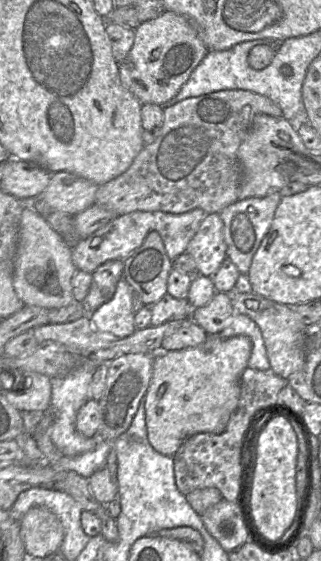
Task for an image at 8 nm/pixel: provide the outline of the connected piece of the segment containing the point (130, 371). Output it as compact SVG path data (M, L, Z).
M126 354L107 364L106 387L98 401L101 414L99 436L102 441L115 441L130 427L148 390L154 358L150 354Z

